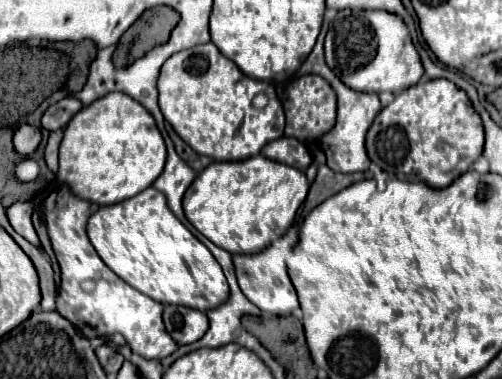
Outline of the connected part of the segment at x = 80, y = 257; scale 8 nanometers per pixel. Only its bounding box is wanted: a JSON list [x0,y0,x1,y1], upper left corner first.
[42,184,178,360]

